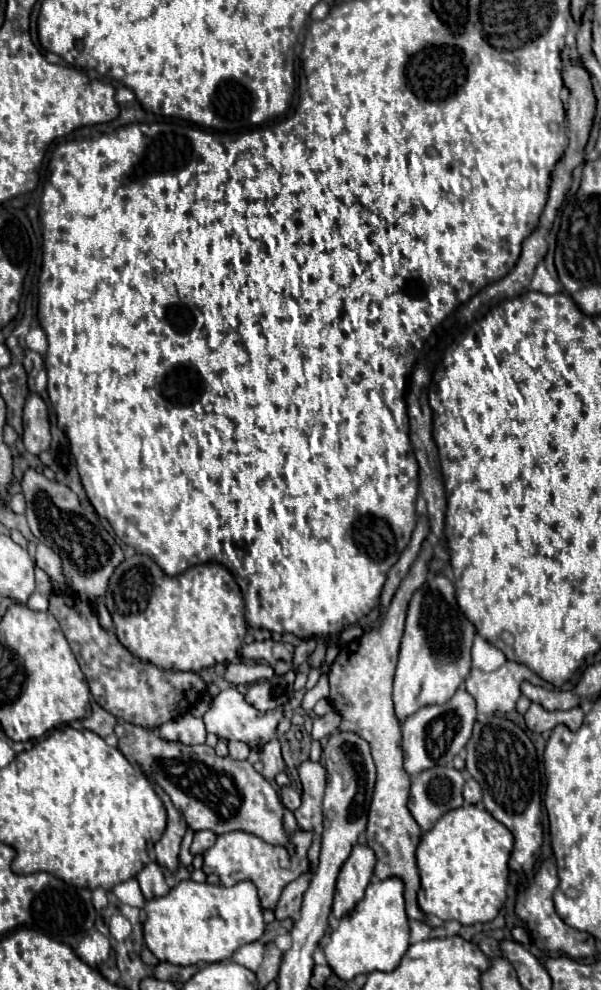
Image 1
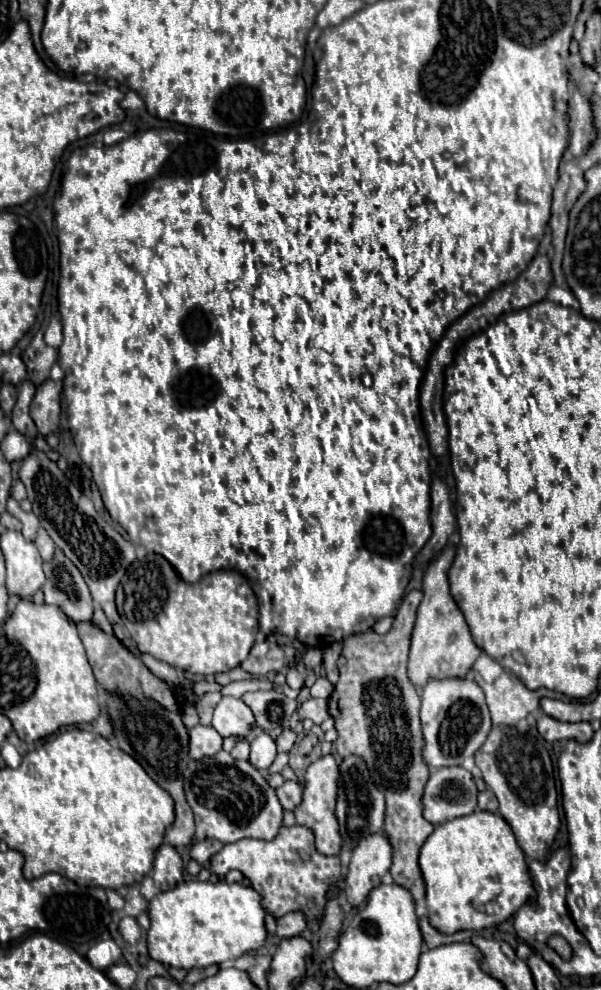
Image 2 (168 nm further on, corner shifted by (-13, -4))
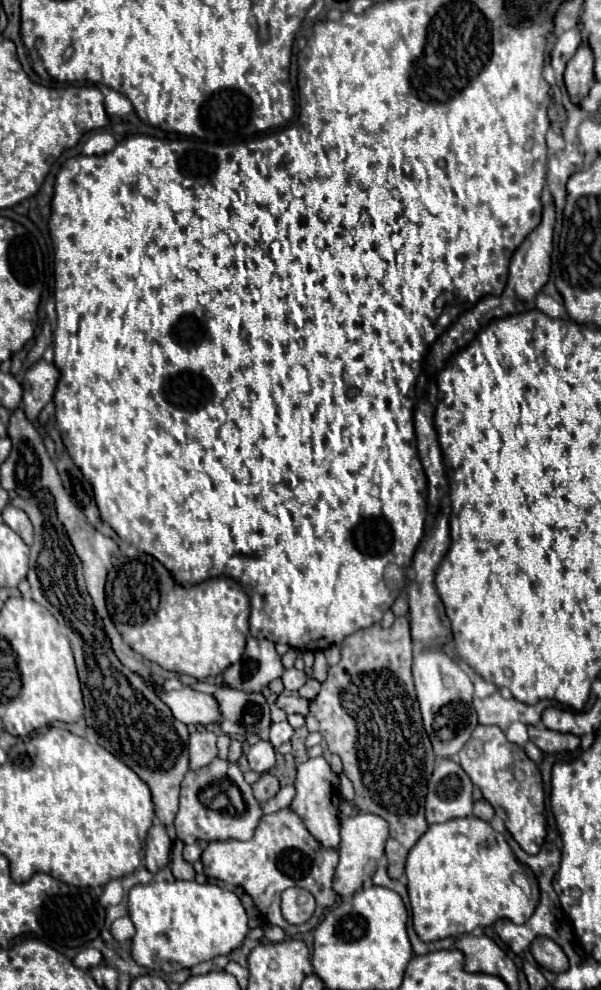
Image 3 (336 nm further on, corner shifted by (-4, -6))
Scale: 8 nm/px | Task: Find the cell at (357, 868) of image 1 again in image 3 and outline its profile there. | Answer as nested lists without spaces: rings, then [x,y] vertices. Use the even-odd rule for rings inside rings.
[[[359,812],[353,818],[341,820],[341,846],[339,846],[341,858],[339,858],[339,864],[335,868],[335,876],[333,876],[333,890],[339,896],[351,898],[357,890],[361,890],[363,868],[371,860],[375,860],[375,862],[381,860],[387,838],[389,838],[389,826],[381,816],[375,816],[369,812]]]

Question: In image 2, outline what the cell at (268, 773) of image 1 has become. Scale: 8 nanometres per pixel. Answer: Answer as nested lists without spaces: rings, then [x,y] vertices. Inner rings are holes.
[[[284,728],[284,732],[276,738],[276,744],[278,744],[278,752],[288,752],[290,748],[292,748],[292,744],[294,744],[294,740],[296,740],[296,732],[292,730],[292,728]]]

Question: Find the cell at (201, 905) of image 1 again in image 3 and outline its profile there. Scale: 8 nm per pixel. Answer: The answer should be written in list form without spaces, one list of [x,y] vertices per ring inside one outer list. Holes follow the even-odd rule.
[[[151,882],[133,886],[129,892],[129,918],[135,924],[131,954],[139,966],[165,974],[191,968],[215,956],[237,950],[247,932],[249,918],[241,900],[217,884],[197,882]]]

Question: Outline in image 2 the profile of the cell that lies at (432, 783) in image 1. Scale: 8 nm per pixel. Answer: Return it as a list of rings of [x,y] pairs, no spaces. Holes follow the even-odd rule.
[[[462,766],[434,770],[424,792],[424,818],[438,826],[446,820],[472,814],[478,806],[474,778]]]

